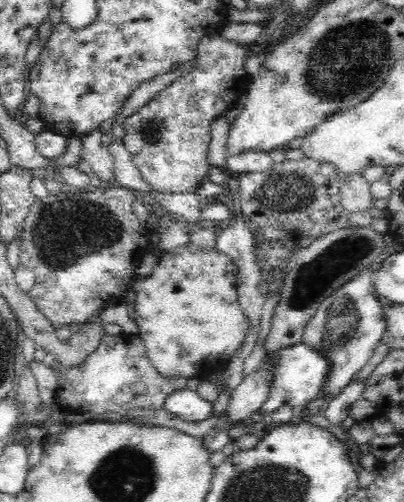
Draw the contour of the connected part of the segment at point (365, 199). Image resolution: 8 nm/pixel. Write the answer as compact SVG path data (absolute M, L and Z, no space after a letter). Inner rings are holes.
M349 174L340 183L340 203L347 215L373 208L374 198L363 175Z

